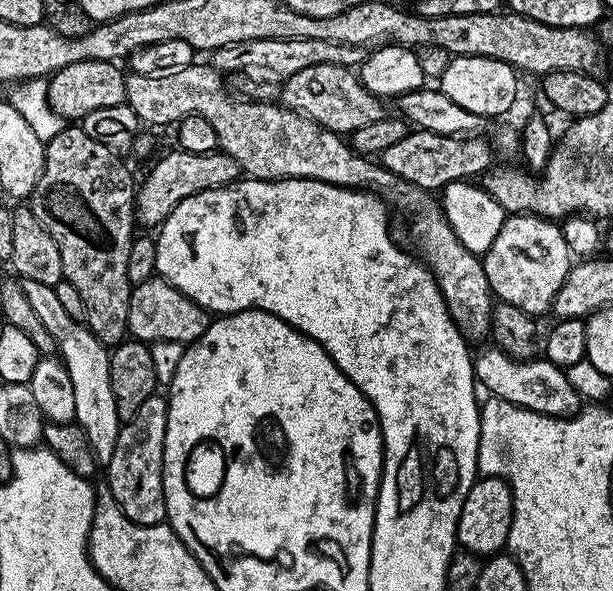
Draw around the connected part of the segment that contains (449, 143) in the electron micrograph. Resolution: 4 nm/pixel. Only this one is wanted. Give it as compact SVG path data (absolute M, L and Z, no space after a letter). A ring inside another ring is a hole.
M414 129L396 141L396 145L388 145L388 149L382 151L380 163L412 186L444 189L449 183L470 177L466 175L478 175L481 171L491 170L489 145L474 138L478 137L451 137Z

